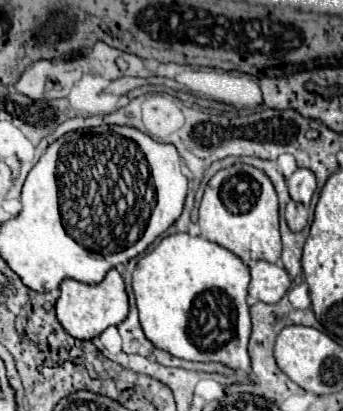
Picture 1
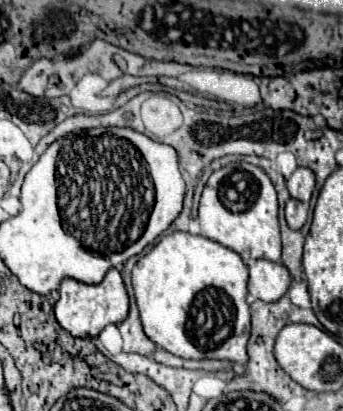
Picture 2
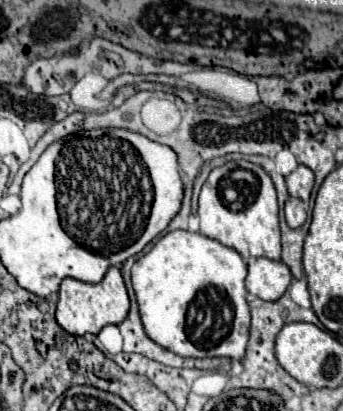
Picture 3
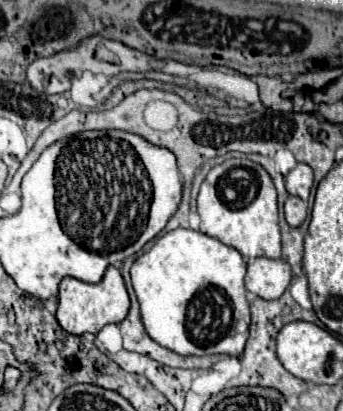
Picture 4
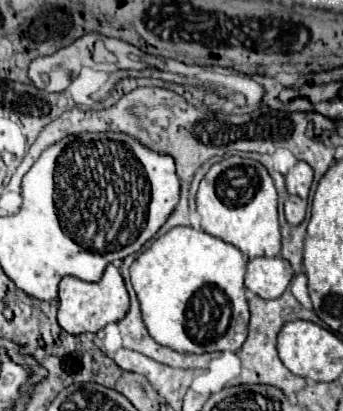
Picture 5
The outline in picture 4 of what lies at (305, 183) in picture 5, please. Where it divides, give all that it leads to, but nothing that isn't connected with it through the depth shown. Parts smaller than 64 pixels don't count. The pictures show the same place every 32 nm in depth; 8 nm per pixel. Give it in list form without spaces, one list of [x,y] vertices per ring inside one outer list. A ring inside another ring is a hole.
[[[298,164],[286,176],[286,190],[292,196],[300,196],[302,200],[308,200],[312,184],[314,184],[314,174],[312,174],[312,168],[306,166],[306,164]]]

